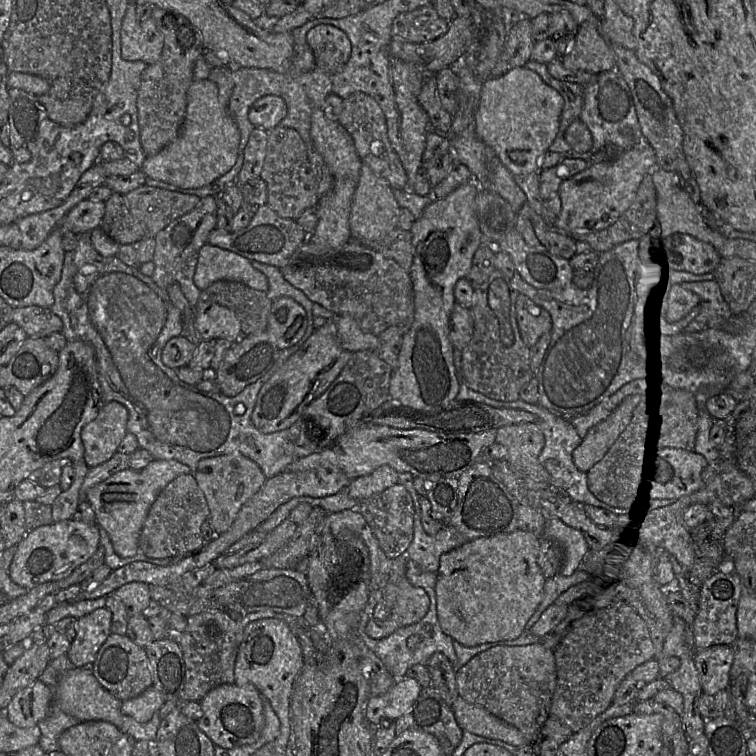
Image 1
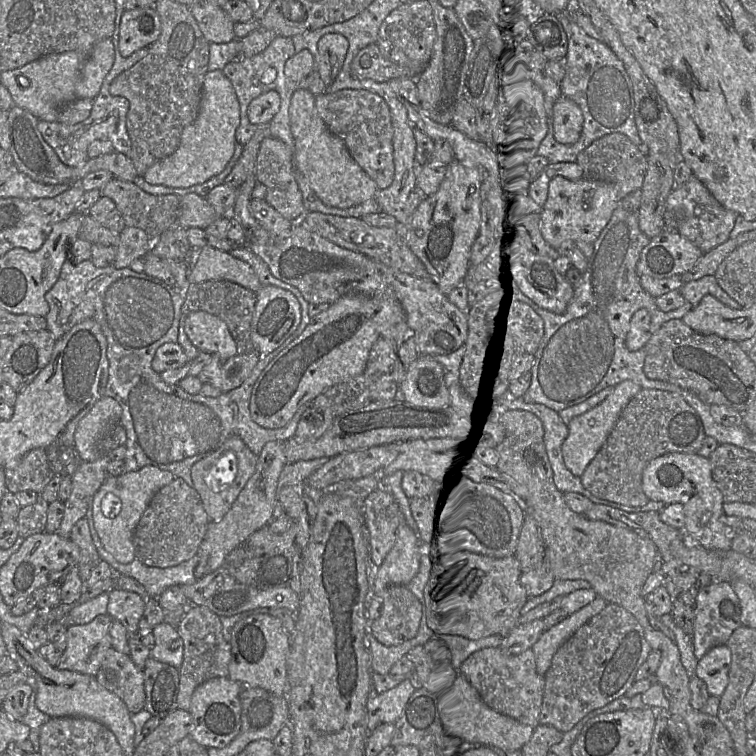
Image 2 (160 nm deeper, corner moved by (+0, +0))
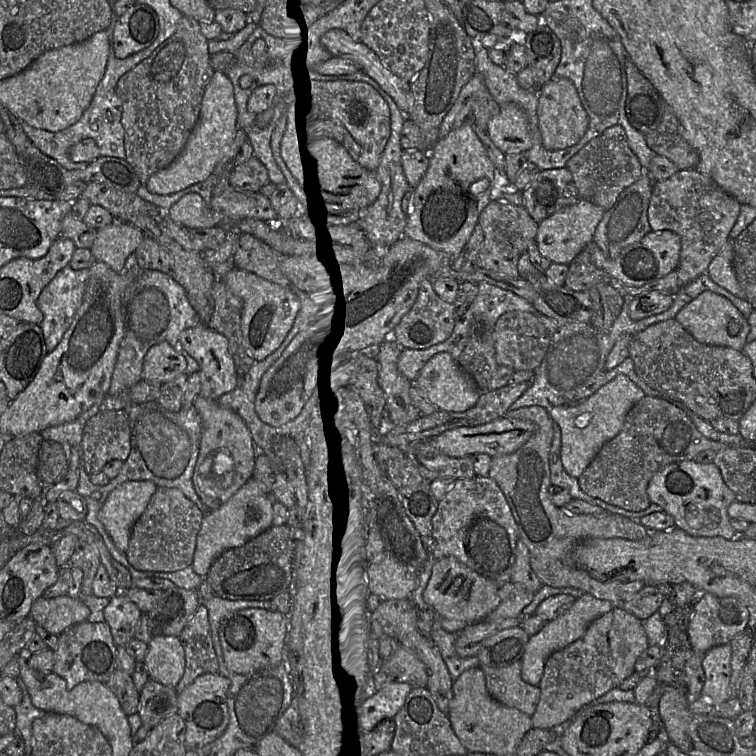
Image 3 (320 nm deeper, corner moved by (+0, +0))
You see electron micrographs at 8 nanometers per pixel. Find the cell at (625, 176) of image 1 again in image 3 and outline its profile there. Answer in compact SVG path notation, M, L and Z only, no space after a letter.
M582 198L574 205L567 206L552 214L538 226L535 241L540 253L552 263L569 265L594 239L596 228L604 214L605 209Z

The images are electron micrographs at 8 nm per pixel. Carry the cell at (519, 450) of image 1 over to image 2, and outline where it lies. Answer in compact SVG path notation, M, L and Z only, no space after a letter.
M525 410L505 411L498 415L495 424L496 468L524 488L525 516L535 519L541 529L545 559L555 580L586 580L599 597L630 612L642 626L652 650L660 652L661 661L655 676L669 701L668 712L671 716L680 716L691 736L703 744L710 743L715 747L725 744L733 748L731 735L719 718L692 707L689 687L692 675L682 664L674 633L653 614L641 594L647 578L657 570L658 550L654 542L629 529L590 520L568 507L564 493L555 486L544 444L544 427L535 414Z

